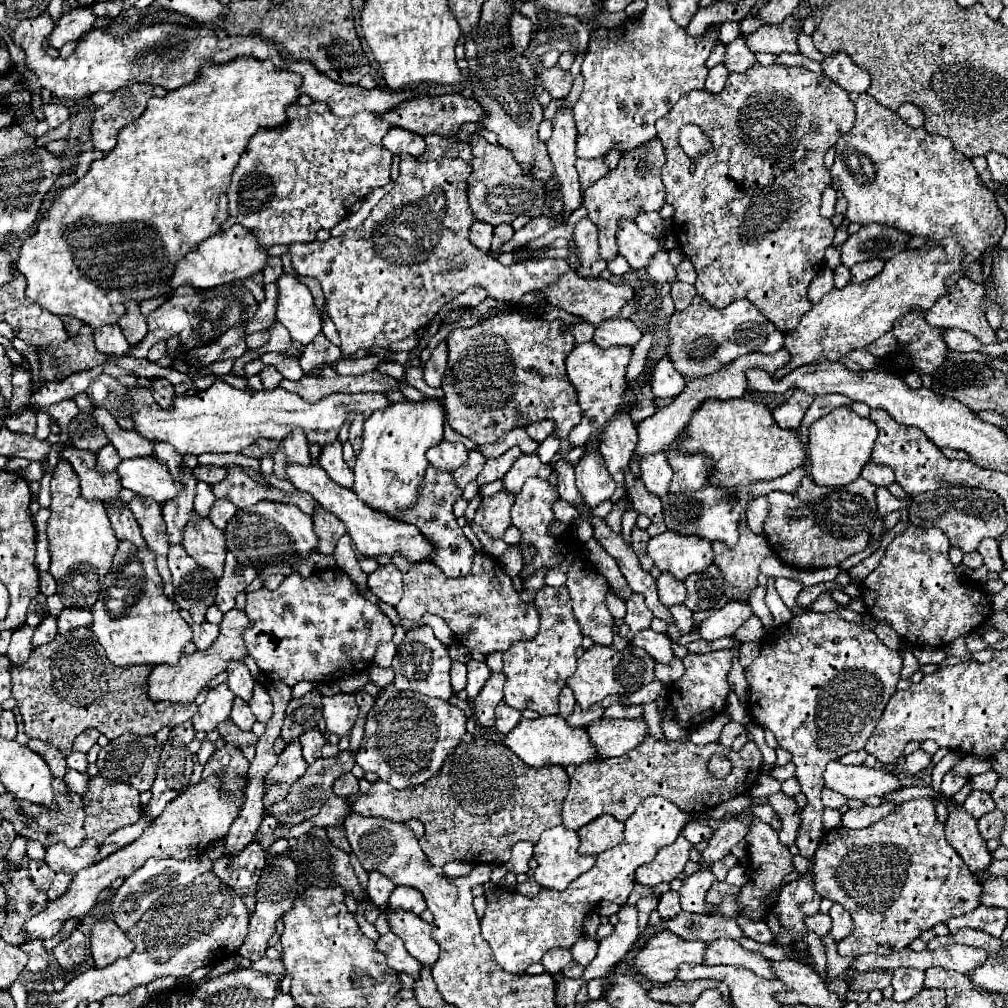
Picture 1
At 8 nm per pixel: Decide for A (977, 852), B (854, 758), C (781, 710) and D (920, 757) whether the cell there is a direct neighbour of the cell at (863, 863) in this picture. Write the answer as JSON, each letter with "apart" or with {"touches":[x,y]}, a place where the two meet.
{"A":{"touches":[956,851]},"B":"apart","C":{"touches":[817,846]},"D":"apart"}

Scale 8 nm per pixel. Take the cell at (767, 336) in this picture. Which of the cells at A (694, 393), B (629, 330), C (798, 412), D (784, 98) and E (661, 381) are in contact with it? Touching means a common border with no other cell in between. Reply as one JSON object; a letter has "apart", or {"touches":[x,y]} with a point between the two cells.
{"A":{"touches":[735,359]},"B":"apart","C":"apart","D":{"touches":[751,303]},"E":{"touches":[675,368]}}

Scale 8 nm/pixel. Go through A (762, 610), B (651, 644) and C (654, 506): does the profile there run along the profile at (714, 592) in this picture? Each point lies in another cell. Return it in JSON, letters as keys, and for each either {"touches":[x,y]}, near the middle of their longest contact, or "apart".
{"A":"apart","B":"apart","C":"apart"}

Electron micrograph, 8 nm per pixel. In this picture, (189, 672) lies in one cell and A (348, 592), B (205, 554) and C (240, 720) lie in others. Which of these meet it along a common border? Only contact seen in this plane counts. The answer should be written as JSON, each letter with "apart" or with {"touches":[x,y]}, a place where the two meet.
{"A":{"touches":[245,630]},"B":"apart","C":"apart"}

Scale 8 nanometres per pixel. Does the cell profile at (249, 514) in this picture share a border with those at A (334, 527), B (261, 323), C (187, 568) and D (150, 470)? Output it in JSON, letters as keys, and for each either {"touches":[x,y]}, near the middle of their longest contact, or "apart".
{"A":{"touches":[315,533]},"B":"apart","C":"apart","D":"apart"}

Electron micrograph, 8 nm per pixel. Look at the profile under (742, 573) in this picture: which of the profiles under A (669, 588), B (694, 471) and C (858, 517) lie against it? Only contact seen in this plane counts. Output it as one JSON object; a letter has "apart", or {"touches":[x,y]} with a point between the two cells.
{"A":"apart","B":{"touches":[737,538]},"C":{"touches":[767,543]}}

